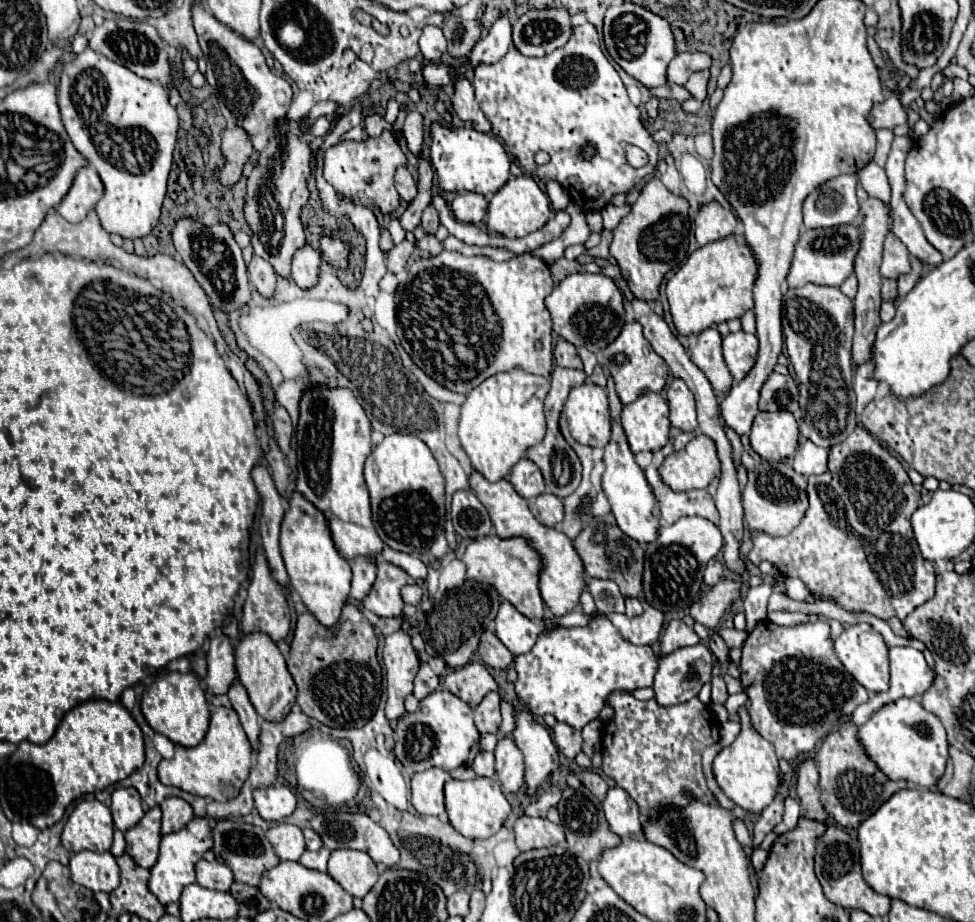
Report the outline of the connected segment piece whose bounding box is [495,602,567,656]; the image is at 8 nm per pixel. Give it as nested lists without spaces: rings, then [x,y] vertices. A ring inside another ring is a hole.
[[[509,602],[501,604],[499,614],[495,618],[497,638],[515,656],[529,652],[533,648],[533,644],[537,642],[537,636],[541,636],[541,632],[553,630],[553,628],[565,628],[565,626],[567,626],[567,622],[563,622],[563,618],[559,618],[559,620],[547,618],[541,622],[529,620],[527,616],[517,612],[517,608],[513,608],[513,604],[509,604]]]

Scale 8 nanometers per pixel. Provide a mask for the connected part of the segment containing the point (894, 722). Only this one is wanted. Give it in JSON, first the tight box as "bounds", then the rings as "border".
{"bounds":[859,698,949,788],"border":[[[901,698],[883,706],[859,728],[859,738],[867,754],[887,774],[889,780],[905,780],[921,788],[931,788],[945,772],[949,756],[945,728],[941,720],[933,716],[933,712],[927,712],[917,698]]]}

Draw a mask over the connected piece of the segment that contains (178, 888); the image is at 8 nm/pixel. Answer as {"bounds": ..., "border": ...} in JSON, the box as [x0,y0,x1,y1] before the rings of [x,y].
{"bounds":[149,816,213,904],"border":[[[195,816],[179,832],[173,832],[173,834],[167,834],[161,838],[159,860],[151,868],[151,878],[149,878],[149,890],[159,898],[159,902],[171,904],[171,902],[177,902],[181,898],[183,888],[195,882],[195,864],[211,848],[213,848],[213,826],[211,826],[211,820],[207,816],[203,816],[203,818]]]}

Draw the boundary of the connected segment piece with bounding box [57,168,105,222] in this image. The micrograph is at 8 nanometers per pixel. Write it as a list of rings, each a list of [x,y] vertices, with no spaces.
[[[83,168],[75,176],[69,194],[63,198],[61,210],[57,206],[57,212],[61,212],[67,222],[81,222],[85,220],[87,212],[95,208],[97,200],[101,200],[101,192],[105,192],[105,188],[97,176],[97,170]]]

